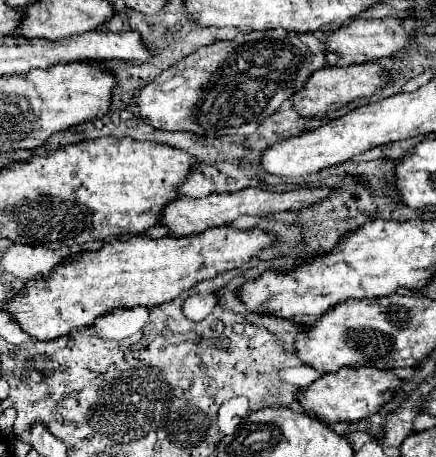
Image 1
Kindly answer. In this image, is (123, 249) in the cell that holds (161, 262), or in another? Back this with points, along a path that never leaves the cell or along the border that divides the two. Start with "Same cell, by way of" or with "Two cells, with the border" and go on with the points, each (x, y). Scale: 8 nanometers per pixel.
Same cell, by way of (141, 265)

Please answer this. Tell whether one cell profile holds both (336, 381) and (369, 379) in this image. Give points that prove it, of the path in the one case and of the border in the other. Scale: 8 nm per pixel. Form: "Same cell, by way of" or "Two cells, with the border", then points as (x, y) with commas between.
Same cell, by way of (364, 389)

